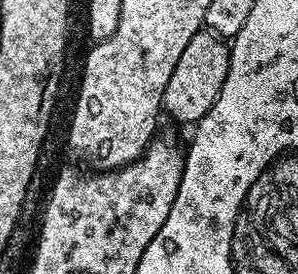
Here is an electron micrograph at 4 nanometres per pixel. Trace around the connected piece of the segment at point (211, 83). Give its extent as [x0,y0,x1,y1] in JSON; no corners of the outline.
[163,29,229,123]

